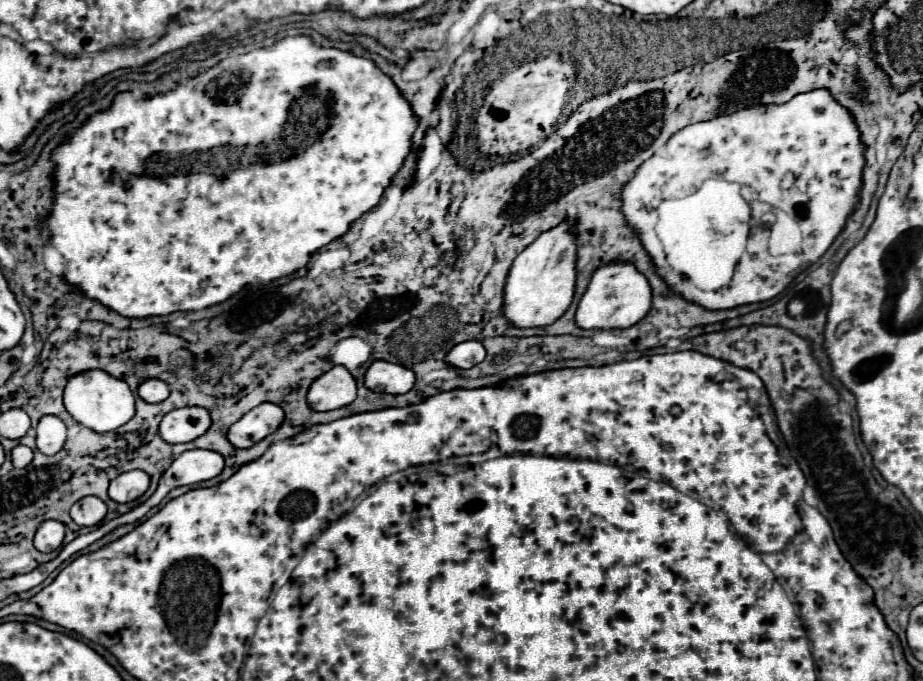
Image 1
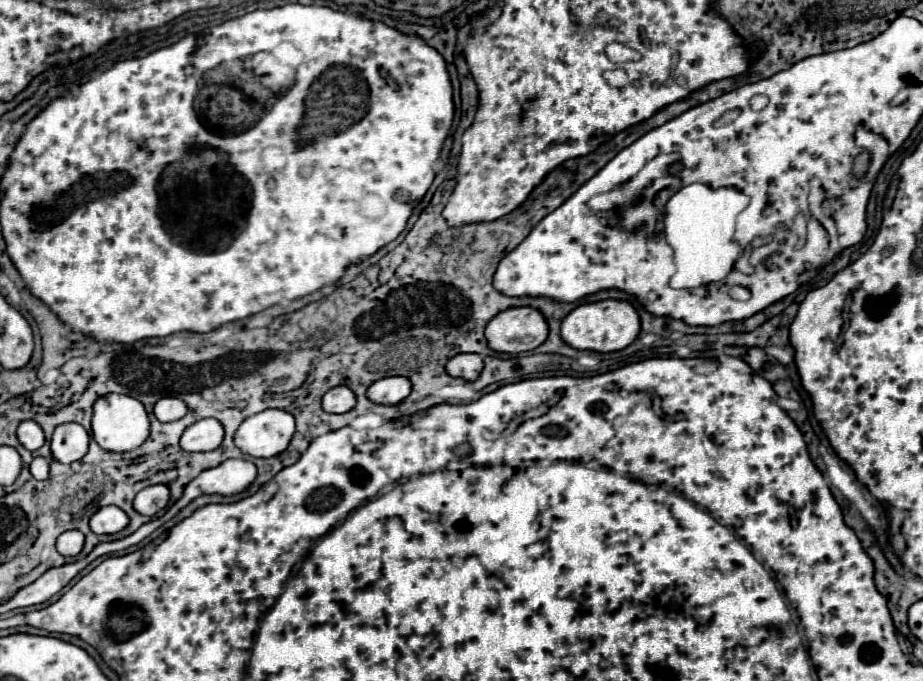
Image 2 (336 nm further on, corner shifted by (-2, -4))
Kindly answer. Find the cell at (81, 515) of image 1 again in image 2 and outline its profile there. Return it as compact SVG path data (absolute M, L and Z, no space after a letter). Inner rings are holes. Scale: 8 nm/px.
M115 506L101 508L99 512L95 512L95 516L89 522L95 534L115 534L115 532L121 532L127 524L129 524L129 516Z

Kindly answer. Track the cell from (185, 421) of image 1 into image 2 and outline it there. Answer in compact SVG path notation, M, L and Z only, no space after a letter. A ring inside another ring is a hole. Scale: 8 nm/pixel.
M205 418L191 424L181 436L181 448L185 452L211 452L223 442L223 426L215 418Z

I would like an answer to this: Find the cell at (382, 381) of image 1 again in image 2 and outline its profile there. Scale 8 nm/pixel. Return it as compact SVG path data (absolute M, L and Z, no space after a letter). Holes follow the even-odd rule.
M389 376L383 380L377 380L375 384L369 386L367 396L369 400L373 400L375 404L387 404L387 406L395 406L401 400L405 400L411 392L411 382L403 376Z

